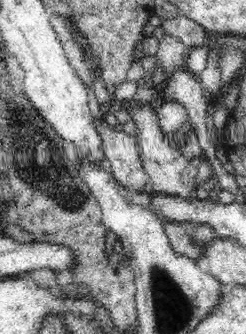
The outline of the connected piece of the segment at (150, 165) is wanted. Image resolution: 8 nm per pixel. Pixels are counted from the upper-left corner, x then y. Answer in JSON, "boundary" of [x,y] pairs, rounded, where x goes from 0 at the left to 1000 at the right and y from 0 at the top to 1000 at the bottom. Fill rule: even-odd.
{"boundary":[[[508,299],[500,311],[516,311],[508,323],[524,329],[520,341],[528,341],[533,359],[553,371],[561,389],[553,410],[585,509],[602,527],[602,572],[785,596],[797,578],[813,575],[793,551],[809,479],[801,473],[752,473],[732,449],[703,434],[695,407],[679,410],[671,398],[654,395],[642,338],[606,308],[557,311],[549,299]]]}

